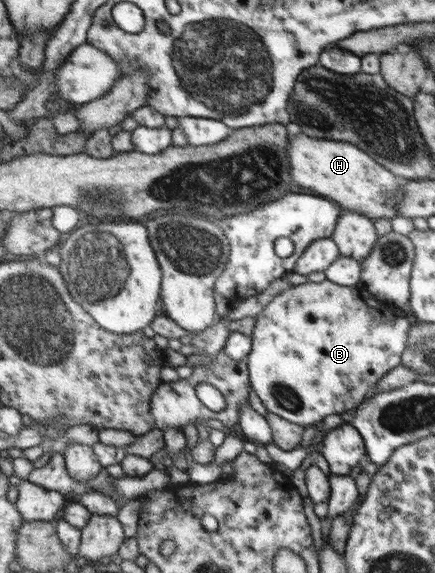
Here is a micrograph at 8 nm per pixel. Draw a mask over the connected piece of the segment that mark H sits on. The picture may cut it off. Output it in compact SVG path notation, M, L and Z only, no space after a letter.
M299 132L289 135L289 172L297 187L305 187L335 202L342 211L356 211L369 219L391 219L399 210L399 177L377 164L352 143L317 139Z

